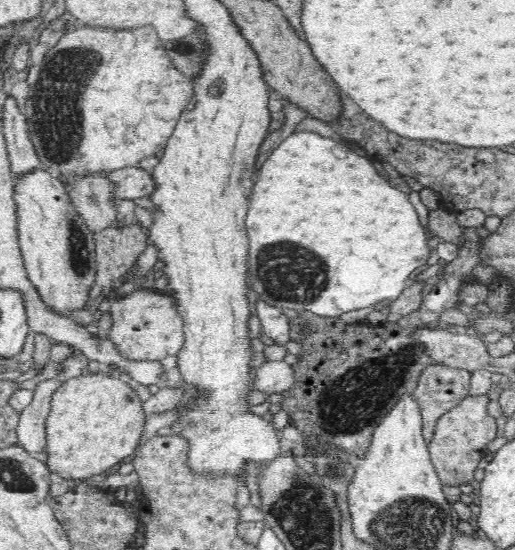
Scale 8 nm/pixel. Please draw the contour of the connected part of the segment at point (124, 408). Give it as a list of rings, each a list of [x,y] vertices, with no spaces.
[[[83,372],[78,377],[68,378],[54,388],[47,401],[44,421],[44,437],[41,448],[42,458],[47,469],[60,478],[82,479],[94,474],[107,472],[113,465],[132,454],[138,439],[143,433],[145,420],[139,412],[140,399],[136,392],[124,381],[107,374]]]

